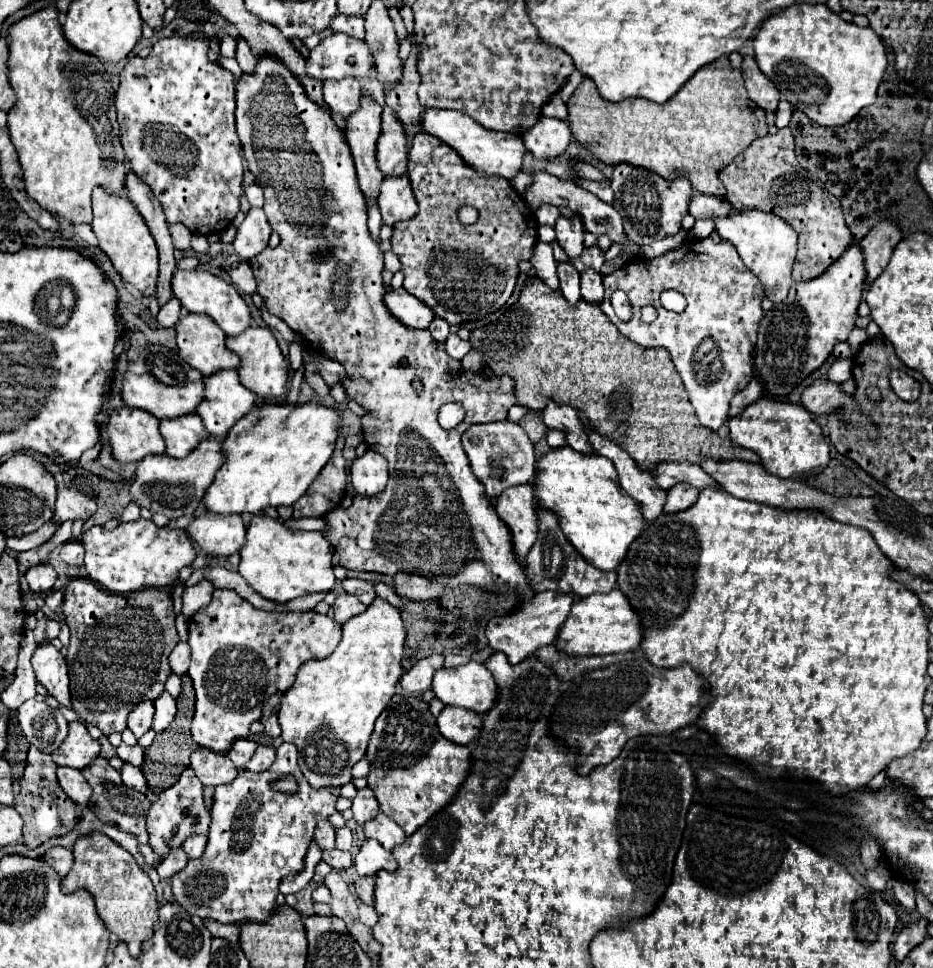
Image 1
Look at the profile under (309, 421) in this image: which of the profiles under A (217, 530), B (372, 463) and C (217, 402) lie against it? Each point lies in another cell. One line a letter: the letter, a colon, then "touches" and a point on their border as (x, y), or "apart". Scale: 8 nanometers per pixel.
A: touches (224, 514)
B: apart
C: touches (239, 419)

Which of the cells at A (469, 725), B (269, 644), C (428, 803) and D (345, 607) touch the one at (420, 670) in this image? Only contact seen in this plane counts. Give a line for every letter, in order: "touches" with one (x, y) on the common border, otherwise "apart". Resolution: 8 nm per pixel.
A: apart
B: apart
C: touches (412, 693)
D: apart

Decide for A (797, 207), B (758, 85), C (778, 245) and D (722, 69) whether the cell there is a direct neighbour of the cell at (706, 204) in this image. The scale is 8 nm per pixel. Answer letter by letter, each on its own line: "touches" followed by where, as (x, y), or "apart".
A: touches (728, 201)
B: apart
C: touches (725, 217)
D: touches (708, 194)

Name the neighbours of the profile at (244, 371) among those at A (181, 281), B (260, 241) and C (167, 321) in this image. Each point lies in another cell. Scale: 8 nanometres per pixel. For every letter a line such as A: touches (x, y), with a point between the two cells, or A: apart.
A: touches (240, 332)
B: apart
C: apart

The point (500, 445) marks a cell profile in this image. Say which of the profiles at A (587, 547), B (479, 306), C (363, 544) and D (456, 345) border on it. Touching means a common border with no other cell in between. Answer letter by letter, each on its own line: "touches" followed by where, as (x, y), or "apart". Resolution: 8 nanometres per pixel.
A: touches (533, 470)
B: apart
C: touches (468, 458)
D: apart

